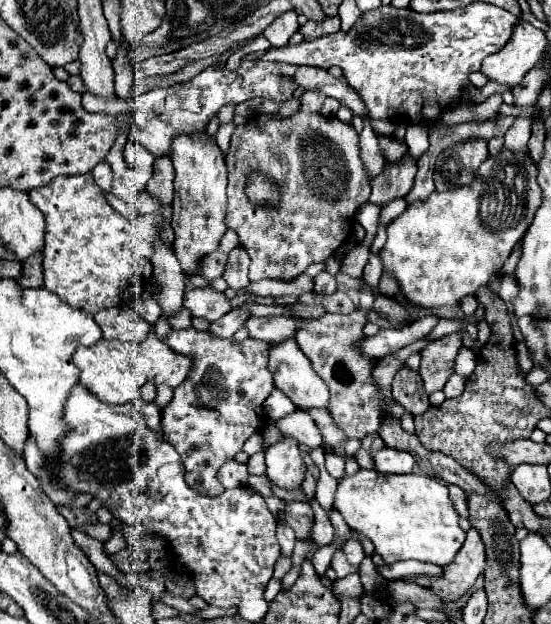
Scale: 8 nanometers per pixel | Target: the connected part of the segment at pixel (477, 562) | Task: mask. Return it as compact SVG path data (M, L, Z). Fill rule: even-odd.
M469 528L467 532L467 538L465 538L465 544L461 546L461 550L457 552L455 556L455 564L449 564L445 566L445 576L441 578L435 578L435 576L429 576L431 580L431 592L435 592L443 602L455 602L457 598L461 598L477 580L477 576L483 572L485 568L485 548L483 548L483 540L479 536L479 532L475 528Z

